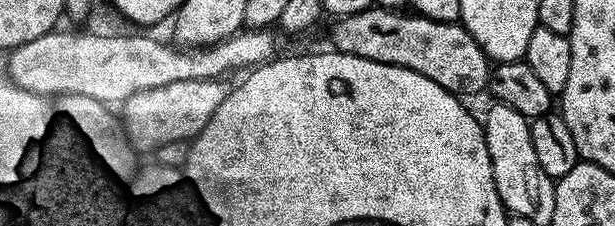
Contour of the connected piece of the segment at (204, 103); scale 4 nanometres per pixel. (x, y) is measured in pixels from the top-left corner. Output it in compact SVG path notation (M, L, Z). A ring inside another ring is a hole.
M184 79L166 86L136 91L124 102L126 132L134 143L150 151L158 150L164 143L176 143L197 137L198 132L208 123L208 119L216 115L216 107L224 103L228 89L221 83L218 79Z

